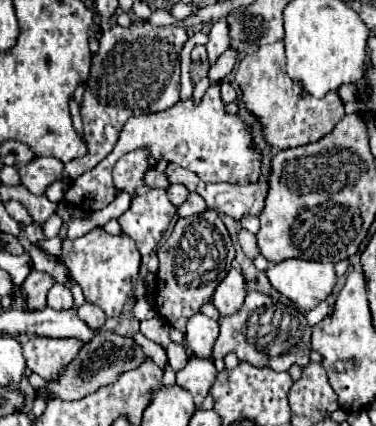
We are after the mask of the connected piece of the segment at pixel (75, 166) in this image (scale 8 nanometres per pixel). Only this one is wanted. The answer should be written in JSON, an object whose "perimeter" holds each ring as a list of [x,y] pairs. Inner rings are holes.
{"perimeter":[[[146,22],[132,24],[128,28],[110,26],[102,30],[100,50],[92,56],[90,78],[80,104],[80,114],[84,122],[84,138],[88,144],[88,154],[82,160],[72,160],[64,164],[64,180],[70,182],[82,172],[92,170],[100,160],[104,160],[126,124],[132,116],[144,116],[154,112],[164,112],[180,100],[180,50],[188,34],[178,26],[150,26]]]}

